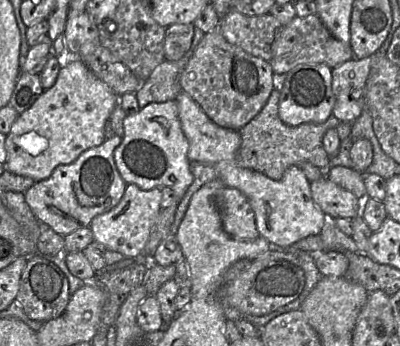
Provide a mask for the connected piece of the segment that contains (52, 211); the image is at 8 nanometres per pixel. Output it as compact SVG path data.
M114 135L96 147L82 152L70 164L58 165L45 180L35 182L24 198L36 218L60 235L90 227L92 219L115 207L121 200L127 183L121 177L114 161L114 151L122 137Z

